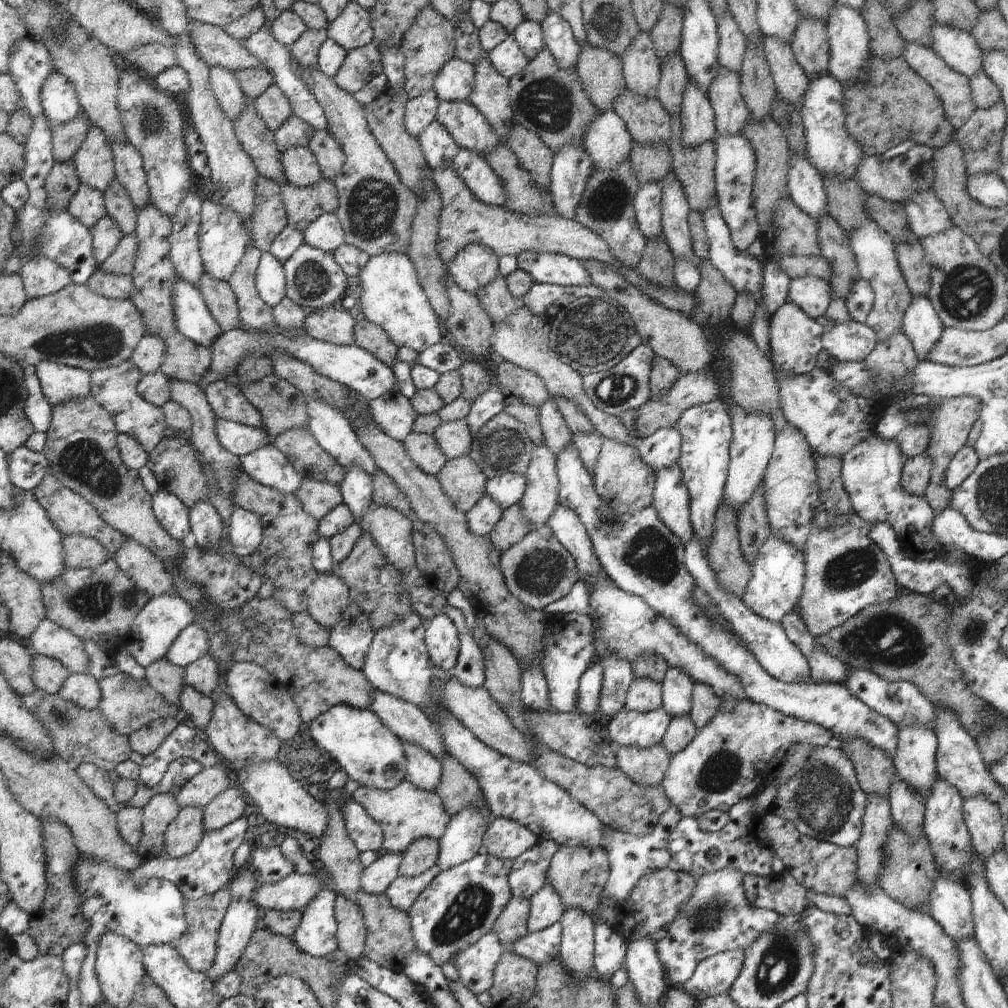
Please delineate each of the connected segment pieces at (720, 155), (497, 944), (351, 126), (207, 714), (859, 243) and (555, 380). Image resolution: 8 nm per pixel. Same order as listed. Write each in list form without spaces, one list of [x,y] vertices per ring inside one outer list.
[[[743,135],[715,136],[715,191],[717,206],[728,225],[732,242],[739,252],[746,253],[754,240],[760,238],[757,212],[753,208],[753,176],[757,158],[751,142]]]
[[[494,932],[485,934],[468,950],[462,951],[452,960],[458,969],[461,983],[475,996],[493,985],[493,972],[505,948]]]
[[[291,60],[292,70],[303,82],[303,85],[314,95],[318,104],[326,115],[329,130],[336,142],[341,146],[345,154],[345,163],[341,173],[336,177],[334,184],[337,188],[339,207],[334,214],[338,217],[344,229],[344,240],[347,245],[355,246],[363,250],[369,257],[375,257],[382,253],[406,254],[411,239],[411,226],[417,209],[417,196],[401,181],[394,165],[386,156],[386,153],[378,146],[376,139],[371,135],[364,107],[345,90],[342,90],[333,78],[326,76],[320,69],[307,69],[301,64]]]
[[[185,685],[179,699],[178,707],[186,712],[186,716],[194,722],[195,728],[203,733],[212,716],[212,699],[190,685]]]
[[[868,220],[848,236],[860,276],[870,283],[875,294],[872,310],[865,323],[876,333],[877,342],[884,342],[890,335],[901,332],[905,310],[913,299],[897,261],[896,243],[874,220]]]
[[[524,305],[500,325],[494,325],[492,352],[500,354],[505,361],[515,364],[517,367],[535,372],[546,385],[548,392],[554,397],[564,397],[571,400],[590,419],[594,425],[595,432],[601,437],[612,439],[614,442],[633,446],[634,437],[628,433],[628,429],[622,421],[614,415],[600,410],[586,394],[583,387],[583,375],[570,368],[555,352],[550,348],[551,321],[545,317],[532,314]]]

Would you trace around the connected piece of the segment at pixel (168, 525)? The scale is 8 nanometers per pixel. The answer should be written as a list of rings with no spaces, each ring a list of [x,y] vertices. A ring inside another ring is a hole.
[[[158,489],[156,494],[151,497],[151,503],[160,526],[170,536],[182,542],[191,531],[188,511],[182,501],[174,494],[164,489]]]

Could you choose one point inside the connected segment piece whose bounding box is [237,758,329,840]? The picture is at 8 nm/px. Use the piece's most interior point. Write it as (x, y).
(282, 801)

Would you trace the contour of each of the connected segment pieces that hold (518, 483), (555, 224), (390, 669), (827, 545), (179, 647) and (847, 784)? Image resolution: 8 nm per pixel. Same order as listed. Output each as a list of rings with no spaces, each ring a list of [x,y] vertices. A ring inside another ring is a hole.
[[[509,472],[487,479],[485,494],[504,510],[520,502],[526,487],[526,475]]]
[[[453,168],[432,170],[431,176],[442,203],[437,251],[446,264],[463,248],[478,243],[492,249],[498,257],[519,255],[524,251],[536,251],[562,253],[581,260],[594,259],[616,268],[621,266],[604,239],[576,220],[570,220],[560,215],[532,216],[530,214],[524,216],[522,213],[511,211],[506,206],[487,205],[472,194]]]
[[[411,610],[399,623],[391,623],[375,632],[361,671],[376,691],[416,705],[430,717],[432,668],[425,643],[425,622]]]
[[[820,508],[812,521],[805,555],[805,581],[797,611],[815,637],[830,632],[867,606],[890,602],[901,592],[882,549],[870,540],[871,524],[855,512],[828,516]]]
[[[192,623],[170,645],[165,657],[172,664],[185,668],[203,655],[209,654],[209,636],[201,626]]]
[[[832,744],[813,749],[810,760],[807,760],[800,774],[792,777],[778,790],[769,810],[774,810],[790,821],[800,834],[846,848],[854,847],[860,838],[867,800],[867,794],[861,789],[852,762],[840,748]]]

